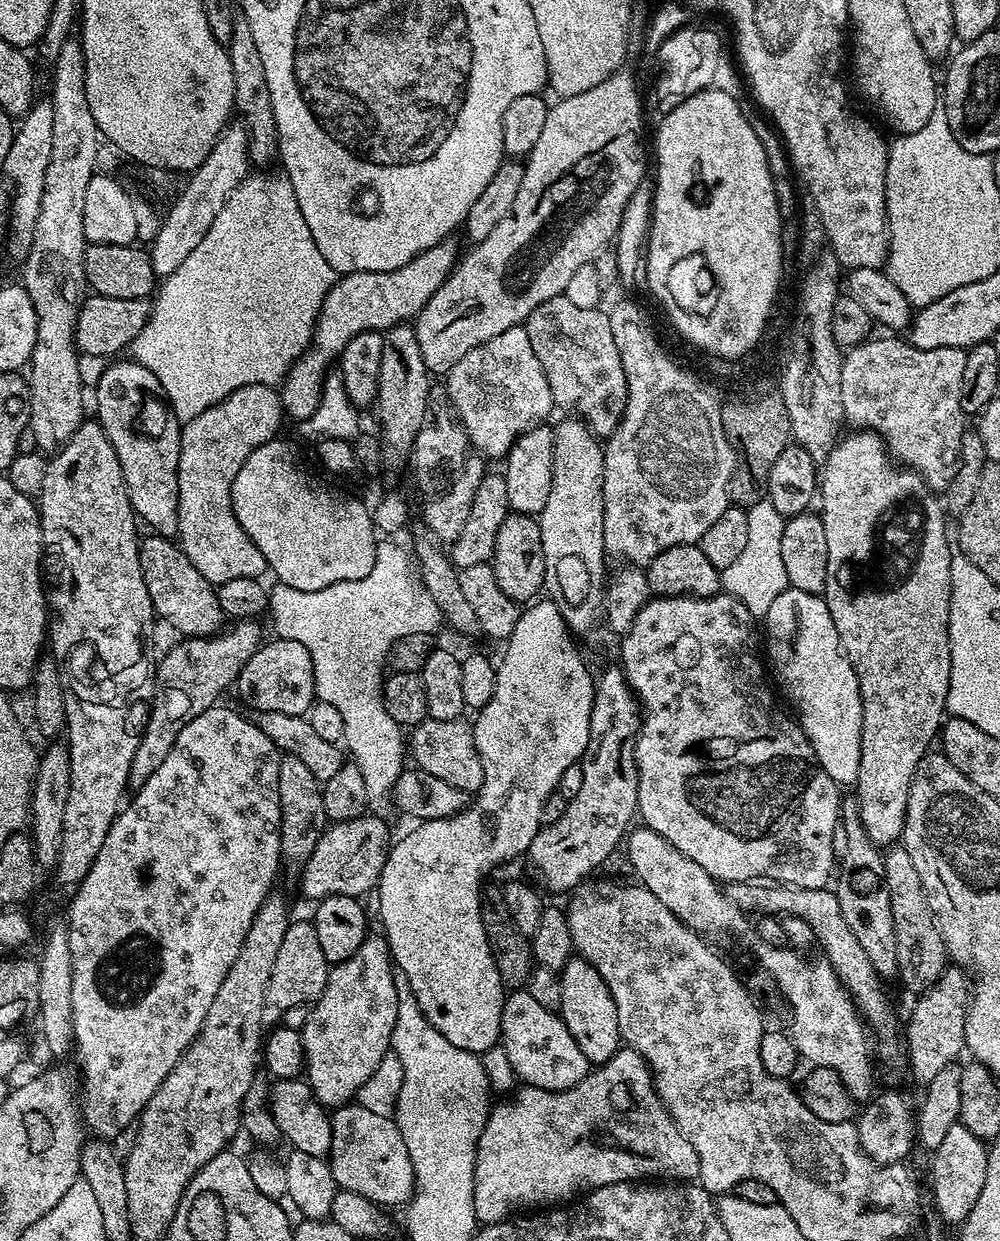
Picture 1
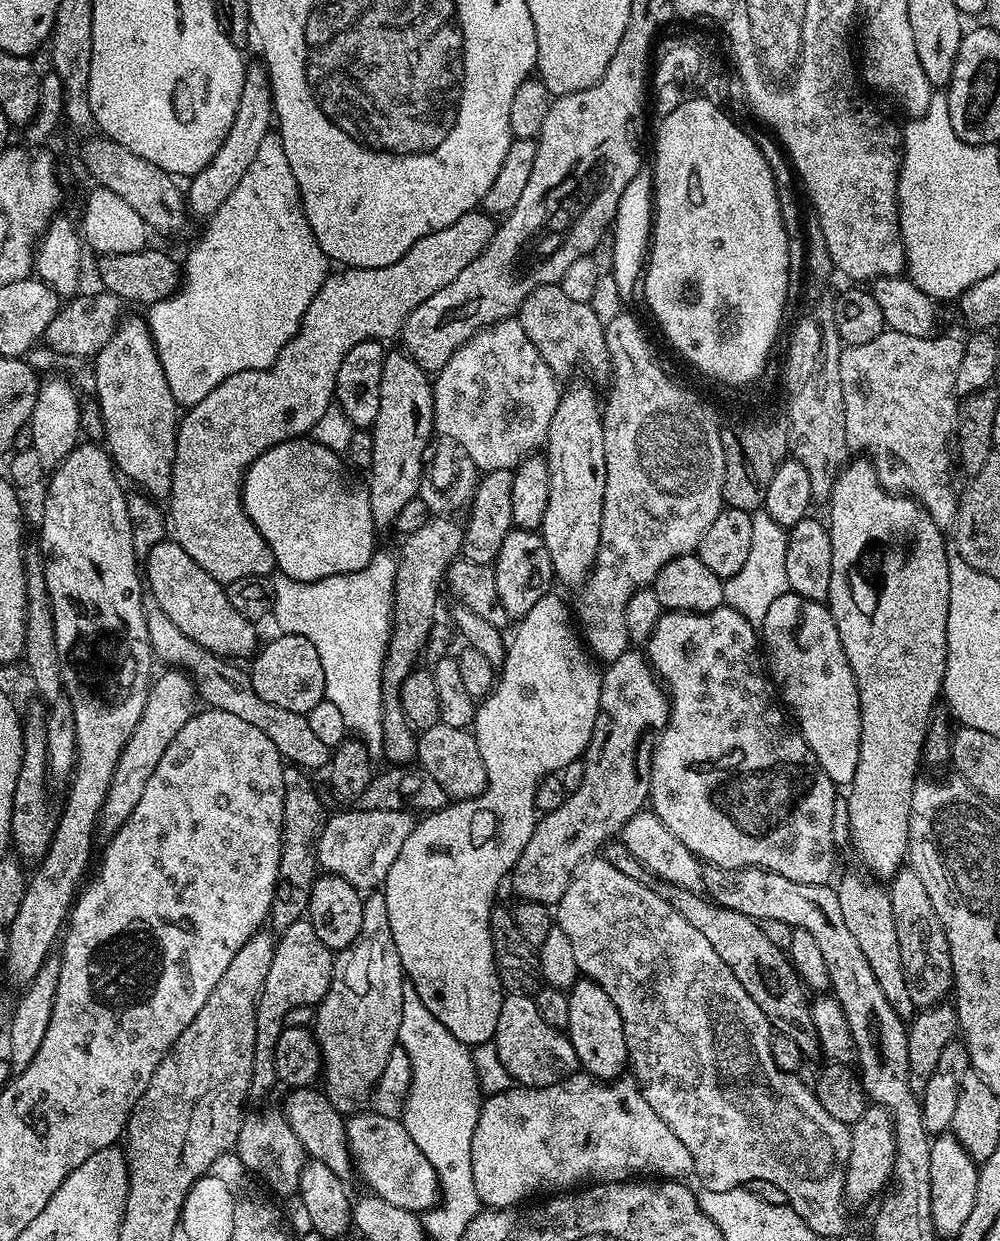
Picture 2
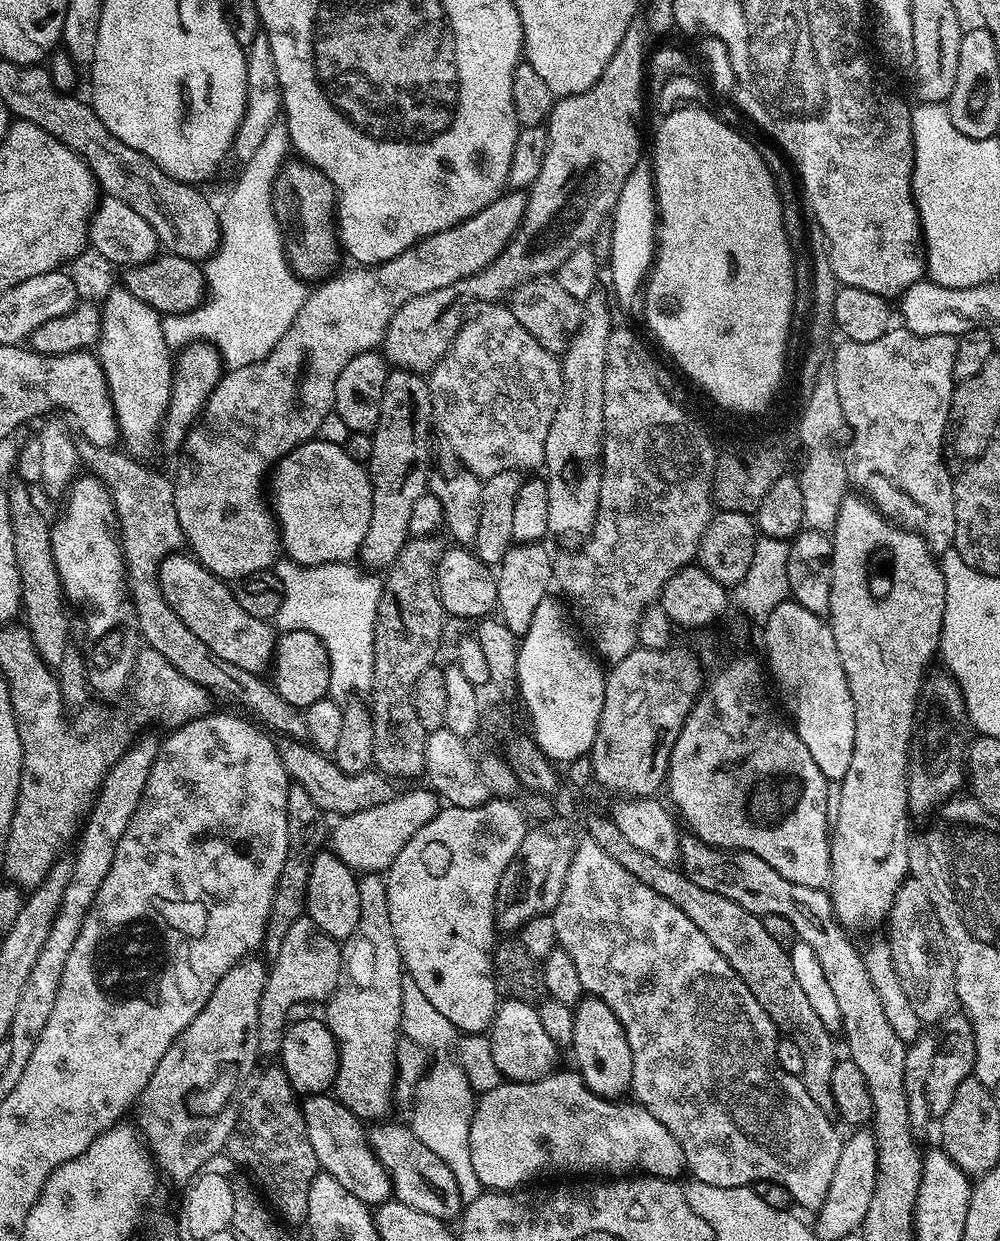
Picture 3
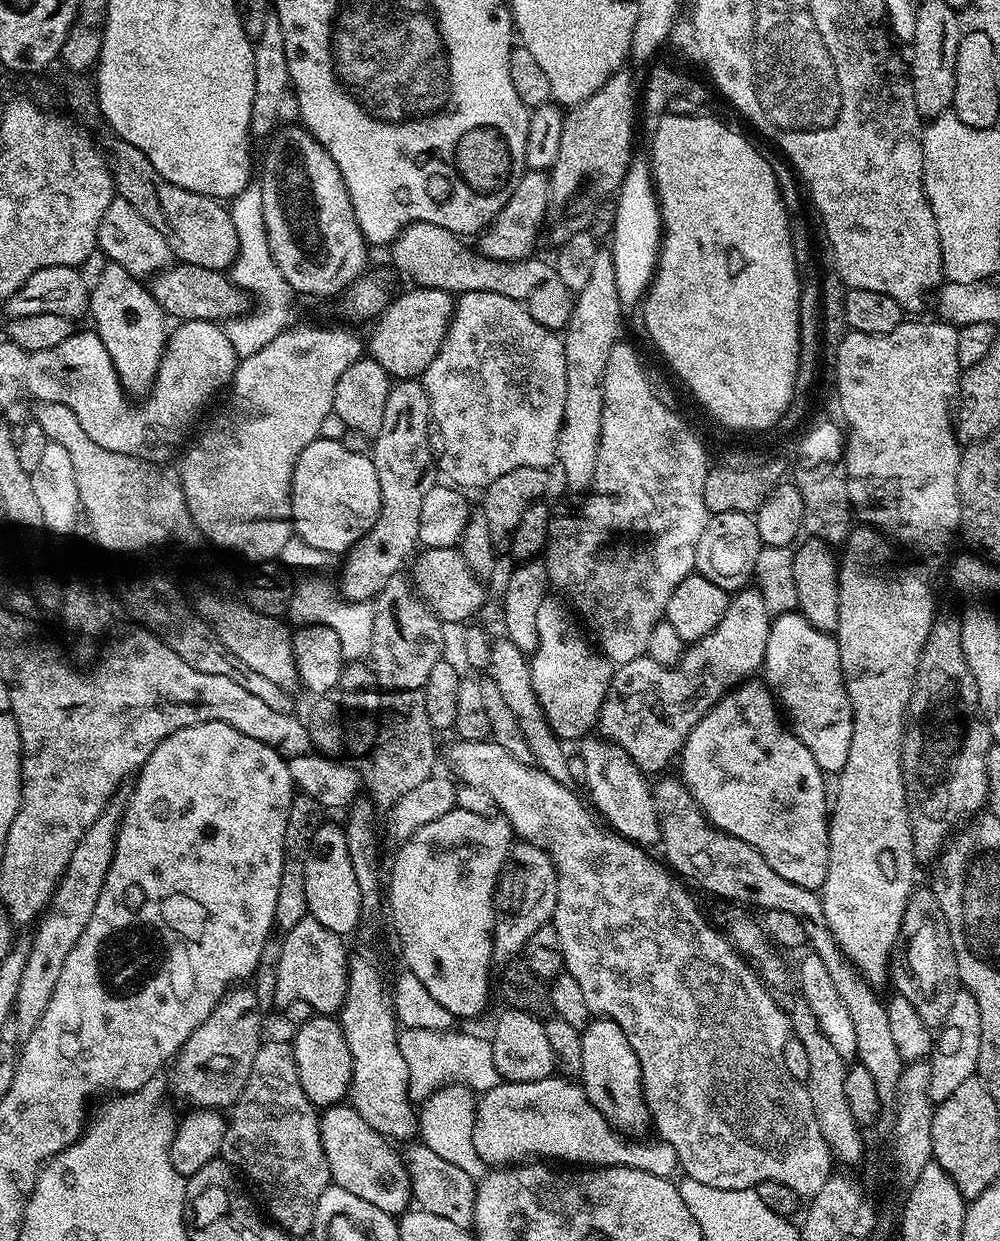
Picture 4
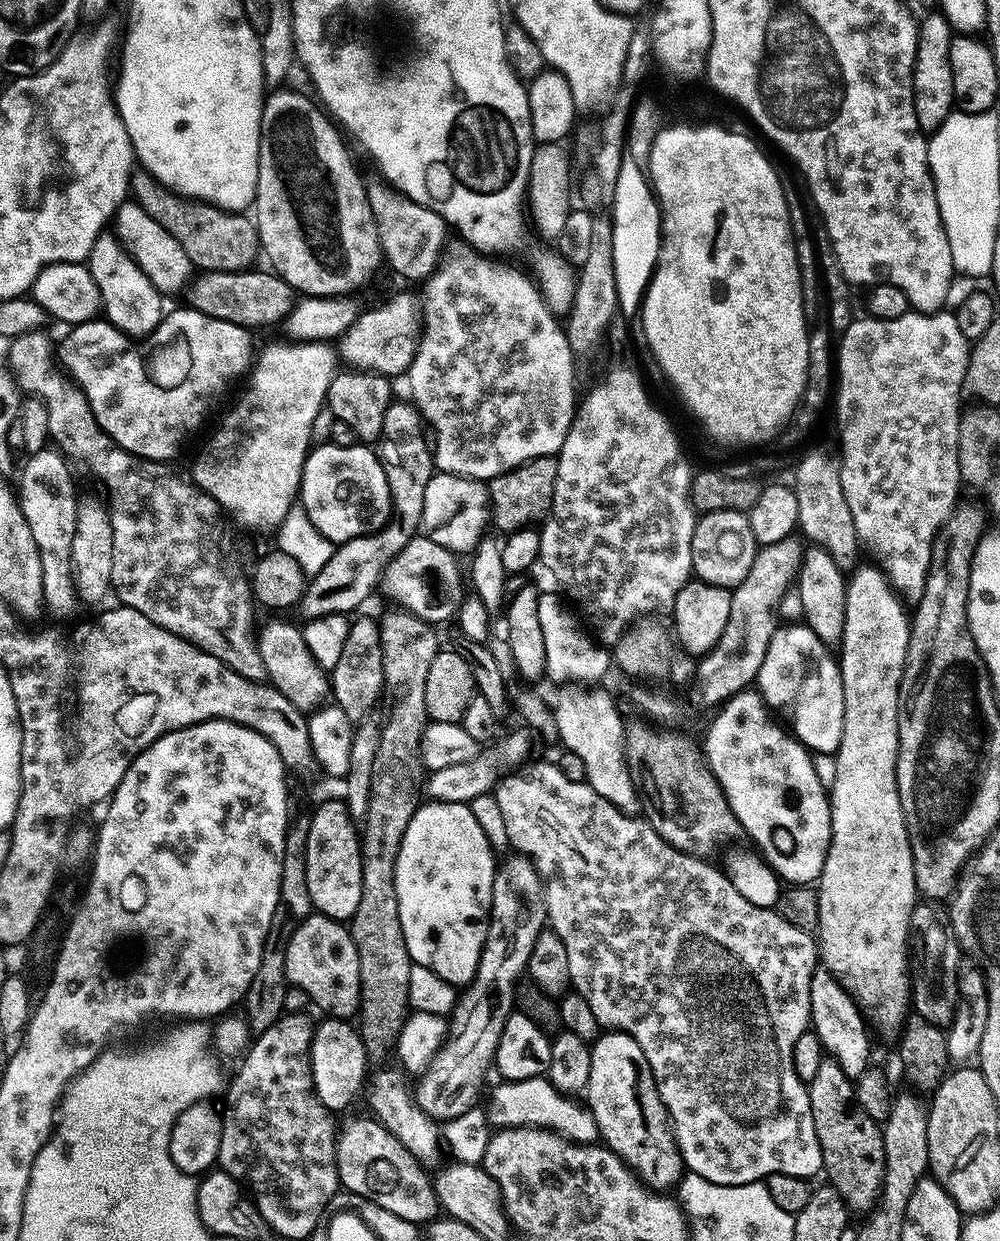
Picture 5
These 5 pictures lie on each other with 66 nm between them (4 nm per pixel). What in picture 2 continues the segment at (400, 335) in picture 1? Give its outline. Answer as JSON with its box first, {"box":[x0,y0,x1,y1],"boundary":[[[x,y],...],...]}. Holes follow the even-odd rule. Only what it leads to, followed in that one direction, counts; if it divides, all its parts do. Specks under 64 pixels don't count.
{"box":[366,351,434,530],"boundary":[[[389,351],[384,357],[382,366],[382,398],[378,402],[378,418],[371,426],[374,438],[374,462],[367,473],[366,487],[370,498],[370,514],[374,518],[377,529],[384,530],[397,523],[403,507],[411,500],[417,499],[420,479],[426,465],[424,451],[428,448],[428,439],[434,436],[434,398],[432,397],[433,381],[429,373],[407,351]]]}

